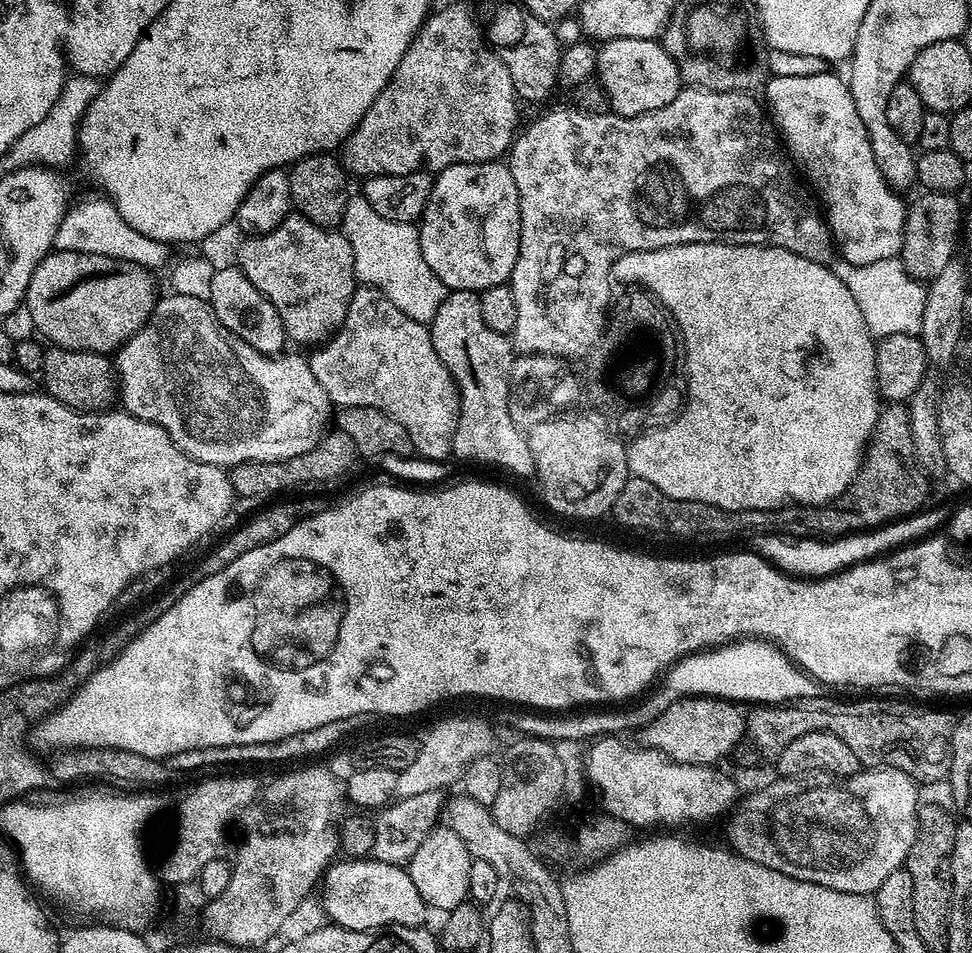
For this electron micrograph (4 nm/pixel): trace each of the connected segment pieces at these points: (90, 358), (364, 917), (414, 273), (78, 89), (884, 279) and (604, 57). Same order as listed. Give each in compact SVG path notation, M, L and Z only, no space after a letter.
M49 347L45 354L43 378L43 391L47 395L78 412L103 412L111 409L118 400L116 369L103 352L72 352L68 348Z
M340 858L329 864L322 877L324 912L339 928L371 932L393 924L421 927L430 909L424 903L418 886L410 878L407 867L378 862L371 858Z
M356 194L345 206L342 231L350 242L350 250L354 250L357 281L369 288L377 288L398 306L398 310L402 310L402 314L420 324L431 325L434 314L438 314L438 306L442 306L446 289L434 270L426 266L426 258L422 258L419 227L415 223L403 224L382 218L382 214L366 202L364 195Z
M69 75L65 79L58 102L54 102L54 106L50 106L50 114L46 114L46 118L42 118L42 122L38 122L38 126L30 126L30 130L26 130L26 134L22 134L22 138L18 138L18 142L12 144L12 149L2 157L2 164L5 164L3 167L11 170L43 166L59 170L59 168L66 167L72 159L77 159L80 120L92 99L96 97L97 91L97 77Z
M886 258L882 262L870 262L870 266L861 268L843 262L837 265L834 268L836 277L844 283L846 290L850 290L850 294L854 294L854 302L858 302L858 310L862 310L868 328L884 328L880 330L885 333L919 333L928 290L921 281L915 280L904 269L900 259Z
M614 38L599 45L595 79L608 96L611 111L617 116L637 116L658 110L680 92L682 77L676 59L664 49L659 39Z

